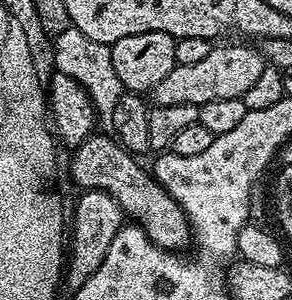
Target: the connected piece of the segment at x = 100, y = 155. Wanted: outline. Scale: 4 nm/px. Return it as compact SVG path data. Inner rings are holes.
M91 134L87 141L80 143L72 152L73 160L69 163L69 171L78 183L78 188L111 193L111 197L119 201L126 216L145 230L152 243L164 251L180 252L181 246L191 239L189 218L185 216L185 211L172 199L166 187L161 186L146 168L144 171L132 159L134 156L116 138L106 135Z

